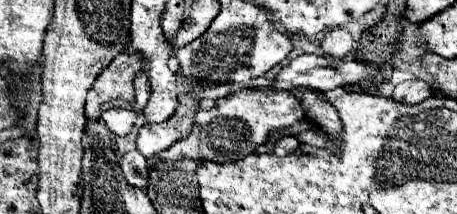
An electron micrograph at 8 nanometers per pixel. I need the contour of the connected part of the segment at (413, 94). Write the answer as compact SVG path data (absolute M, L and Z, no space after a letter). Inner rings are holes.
M406 80L406 82L396 86L392 98L400 100L404 104L420 104L422 100L430 98L432 94L434 92L432 92L430 84L426 84L424 80Z

